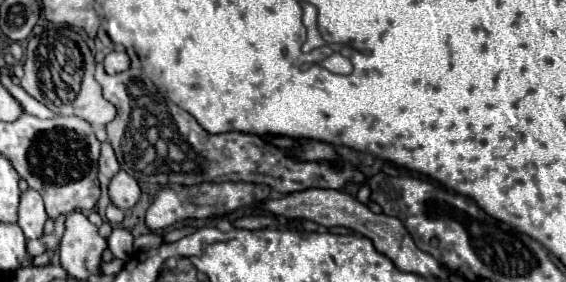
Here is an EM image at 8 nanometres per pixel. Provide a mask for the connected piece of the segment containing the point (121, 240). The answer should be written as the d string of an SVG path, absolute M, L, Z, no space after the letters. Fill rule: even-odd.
M118 227L108 237L108 247L114 253L114 257L120 259L120 261L128 261L132 257L132 251L134 251L132 245L134 245L134 237L132 237L132 233L128 229Z

